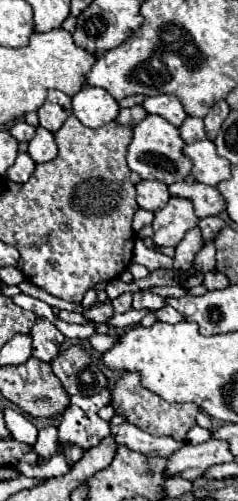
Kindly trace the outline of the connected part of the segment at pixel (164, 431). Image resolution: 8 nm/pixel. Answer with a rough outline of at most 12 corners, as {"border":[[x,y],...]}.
{"border":[[125,372],[111,404],[131,424],[185,440],[197,404],[169,404]]}

